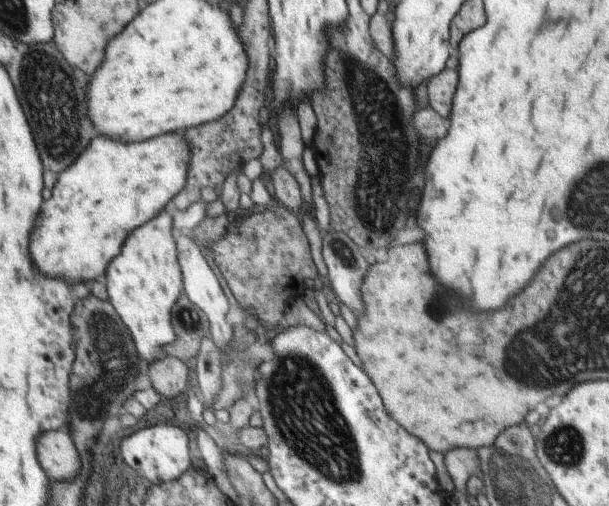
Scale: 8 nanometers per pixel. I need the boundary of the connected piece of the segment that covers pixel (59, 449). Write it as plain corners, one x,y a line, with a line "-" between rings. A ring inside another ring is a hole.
55,430
45,434
45,438
41,438
41,464
45,466
45,470
49,470
49,474
53,474
53,480
59,480
59,482
73,480
79,474
81,458
65,430

